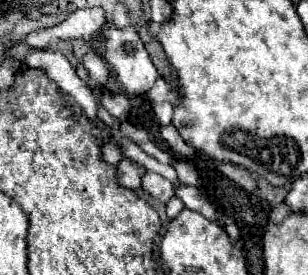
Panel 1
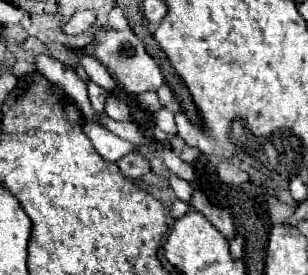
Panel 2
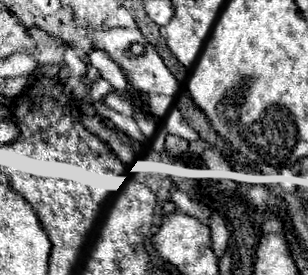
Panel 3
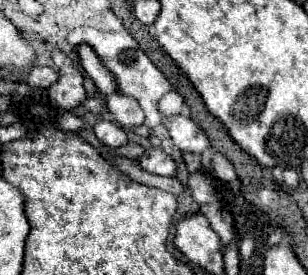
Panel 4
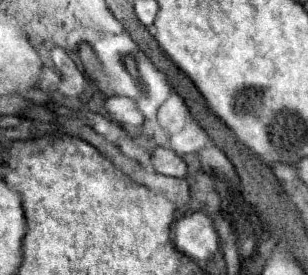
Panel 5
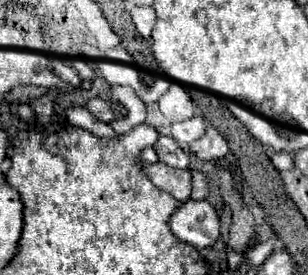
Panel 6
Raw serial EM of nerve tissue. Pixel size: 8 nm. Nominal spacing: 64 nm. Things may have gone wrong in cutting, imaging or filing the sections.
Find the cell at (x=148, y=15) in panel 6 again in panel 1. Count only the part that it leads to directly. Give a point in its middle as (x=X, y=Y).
(x=162, y=10)

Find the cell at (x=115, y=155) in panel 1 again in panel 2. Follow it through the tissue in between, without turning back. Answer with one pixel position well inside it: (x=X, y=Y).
(x=112, y=148)

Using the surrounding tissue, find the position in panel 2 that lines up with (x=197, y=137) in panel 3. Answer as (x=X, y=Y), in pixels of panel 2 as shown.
(x=209, y=147)

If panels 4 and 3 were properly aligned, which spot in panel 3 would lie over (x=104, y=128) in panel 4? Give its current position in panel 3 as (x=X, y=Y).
(x=114, y=125)

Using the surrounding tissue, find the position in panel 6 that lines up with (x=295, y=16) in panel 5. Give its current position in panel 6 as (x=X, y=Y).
(x=294, y=20)

